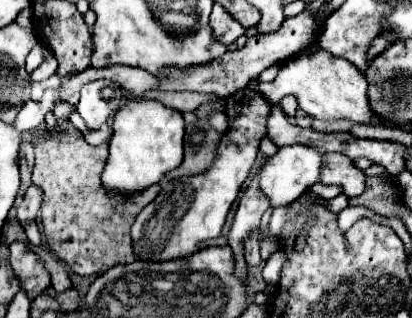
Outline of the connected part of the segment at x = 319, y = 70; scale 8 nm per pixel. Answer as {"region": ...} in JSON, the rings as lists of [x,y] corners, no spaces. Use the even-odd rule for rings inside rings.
{"region":[[[305,51],[295,59],[289,59],[281,65],[275,81],[259,83],[259,93],[269,103],[279,103],[285,95],[295,95],[299,101],[299,109],[317,119],[339,119],[347,117],[355,123],[367,123],[375,119],[373,111],[369,111],[367,103],[367,79],[365,75],[353,67],[347,59],[329,55],[329,51]]]}

